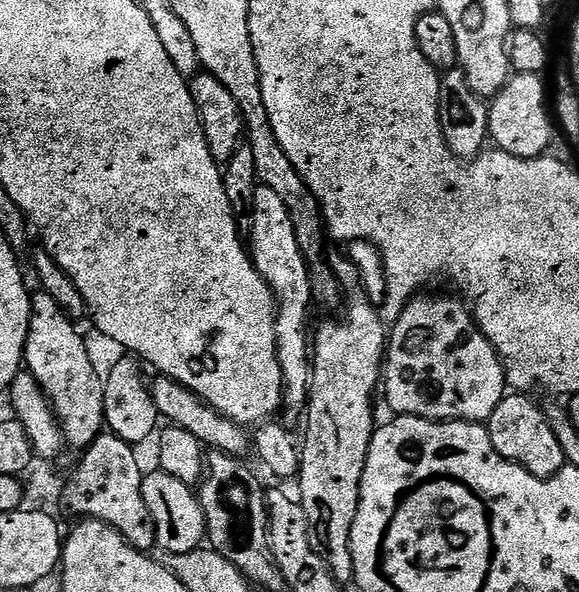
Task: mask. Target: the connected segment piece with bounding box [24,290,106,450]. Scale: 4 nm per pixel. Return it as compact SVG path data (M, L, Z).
M37 291L32 296L30 330L24 347L24 364L39 382L44 397L52 405L52 413L60 424L60 431L69 449L83 450L105 431L104 380L96 369L88 344L76 329L77 321L67 316L50 298L50 294Z

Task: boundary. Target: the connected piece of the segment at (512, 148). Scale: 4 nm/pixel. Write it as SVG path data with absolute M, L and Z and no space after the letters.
M517 72L509 76L506 86L488 104L488 135L491 143L514 158L538 160L552 144L554 120L550 115L550 96L544 93L543 79Z

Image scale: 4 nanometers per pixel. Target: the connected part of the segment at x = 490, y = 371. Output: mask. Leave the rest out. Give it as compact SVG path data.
M420 294L417 295L415 298L408 301L407 304L404 305L402 311L399 313L400 316L396 320L396 325L391 325L390 328L390 335L387 337L386 340L386 363L382 369L382 396L385 396L386 399L388 399L388 404L393 409L391 410L393 413L402 415L402 416L421 416L422 418L426 418L427 420L471 420L473 422L486 422L489 420L489 418L492 417L494 414L494 410L496 407L504 401L504 397L506 395L506 381L504 378L504 364L500 360L499 354L496 353L494 350L494 346L488 341L486 338L486 334L482 332L480 329L479 324L476 322L476 317L473 315L473 313L470 311L469 305L465 303L463 299L455 298L456 300L451 300L448 296L424 296L428 294Z

